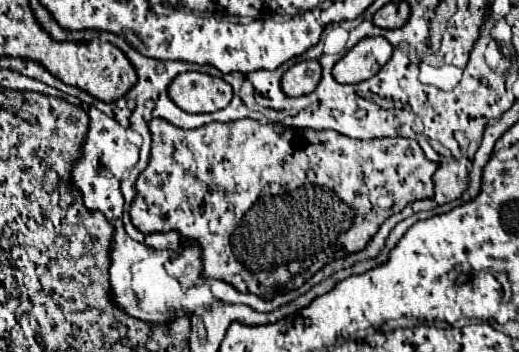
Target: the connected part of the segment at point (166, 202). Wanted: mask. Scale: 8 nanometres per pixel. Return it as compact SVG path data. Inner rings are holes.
M153 118L149 122L149 130L153 136L151 144L151 160L149 166L139 174L137 178L137 196L131 204L131 222L141 232L169 232L177 230L181 232L183 240L193 242L197 240L203 248L203 276L207 278L219 278L229 284L233 284L241 292L253 292L261 294L261 288L267 288L271 294L279 294L291 288L299 288L307 278L311 278L321 266L329 264L331 260L343 258L351 252L363 250L365 244L371 240L371 236L377 232L379 224L387 220L391 214L403 210L409 202L431 198L433 196L433 172L437 170L437 164L427 160L417 140L411 138L373 138L373 140L353 140L347 138L335 130L307 130L307 128L287 128L287 126L273 126L273 124L261 124L257 120L235 120L235 122L211 122L195 130L183 130L179 126L173 126L171 122L163 118ZM381 196L389 196L393 200L391 208L381 208L377 202Z

